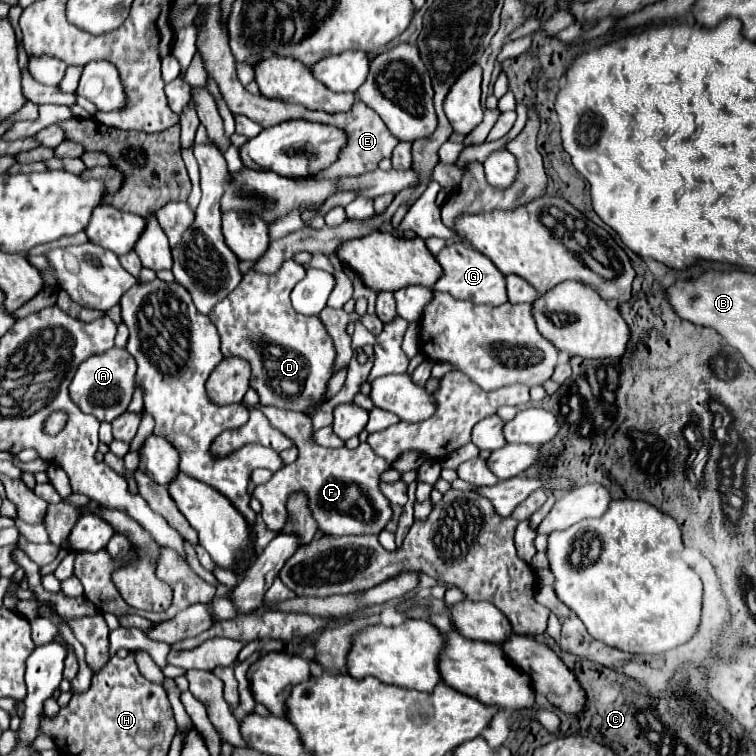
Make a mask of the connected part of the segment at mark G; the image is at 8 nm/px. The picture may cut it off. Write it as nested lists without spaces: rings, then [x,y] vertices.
[[[455,242],[451,246],[445,246],[435,260],[439,262],[443,274],[441,278],[435,282],[433,290],[439,292],[447,292],[457,300],[469,300],[475,304],[505,304],[507,302],[507,290],[505,290],[505,276],[499,274],[499,270],[493,266],[493,262],[483,256],[481,252],[477,252],[475,248],[465,246],[463,242]]]

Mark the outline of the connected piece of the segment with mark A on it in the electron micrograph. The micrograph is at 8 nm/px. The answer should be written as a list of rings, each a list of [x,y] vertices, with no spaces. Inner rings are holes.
[[[111,348],[103,354],[93,354],[81,362],[77,374],[69,386],[71,400],[87,414],[93,414],[99,422],[111,422],[121,416],[135,390],[135,360],[127,354],[125,348]]]

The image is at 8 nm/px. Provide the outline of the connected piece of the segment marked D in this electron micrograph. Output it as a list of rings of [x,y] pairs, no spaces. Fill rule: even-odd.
[[[293,260],[283,262],[275,274],[249,270],[235,292],[209,316],[219,330],[223,356],[237,356],[251,364],[249,386],[259,394],[259,402],[299,412],[321,406],[335,366],[335,346],[319,316],[303,316],[291,306],[289,292],[303,276],[305,268]]]

